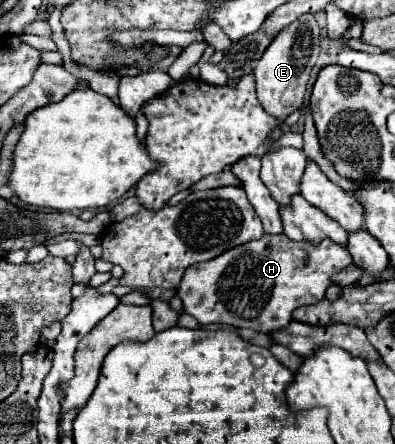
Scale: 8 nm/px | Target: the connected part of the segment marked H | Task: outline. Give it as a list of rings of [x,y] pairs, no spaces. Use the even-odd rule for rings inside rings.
[[[263,234],[259,240],[249,240],[241,246],[235,246],[209,262],[189,266],[177,294],[183,300],[183,310],[197,318],[199,324],[231,324],[257,332],[273,332],[285,328],[291,322],[291,312],[295,308],[303,304],[317,304],[319,300],[323,300],[325,290],[333,284],[331,278],[351,264],[353,260],[347,248],[335,244],[333,240],[325,238],[315,244],[309,240],[295,242],[289,240],[285,234]]]

